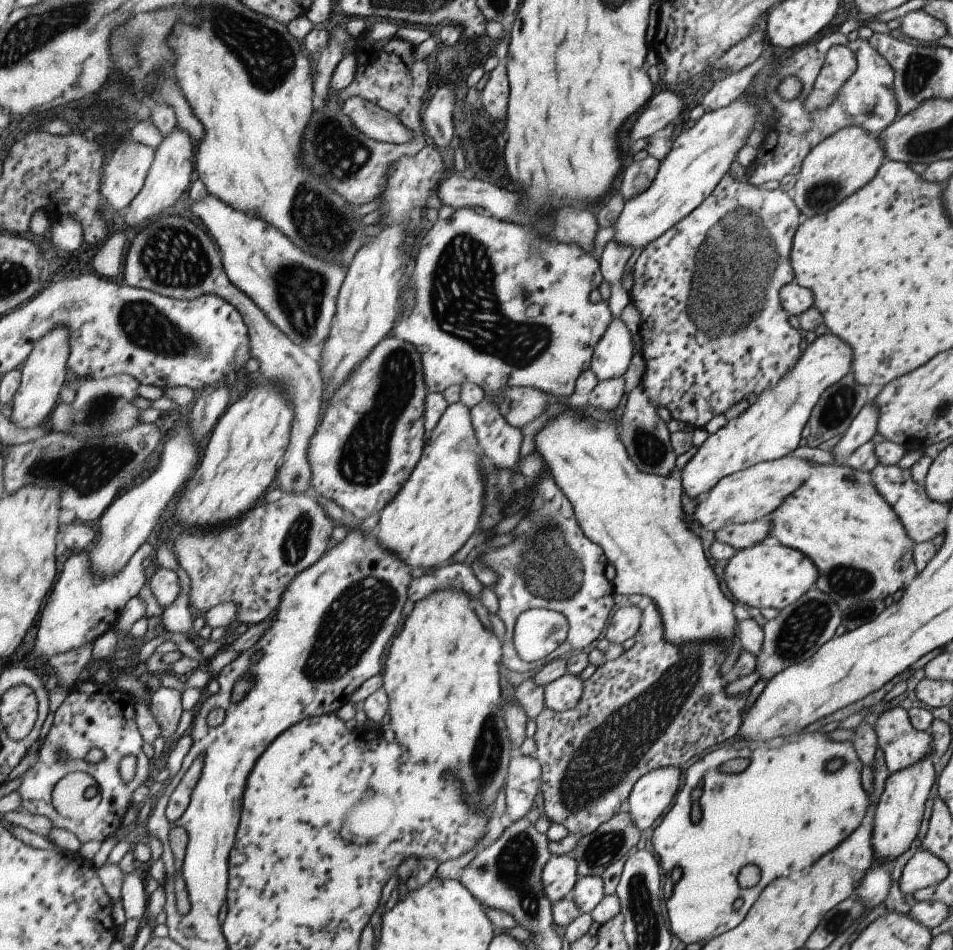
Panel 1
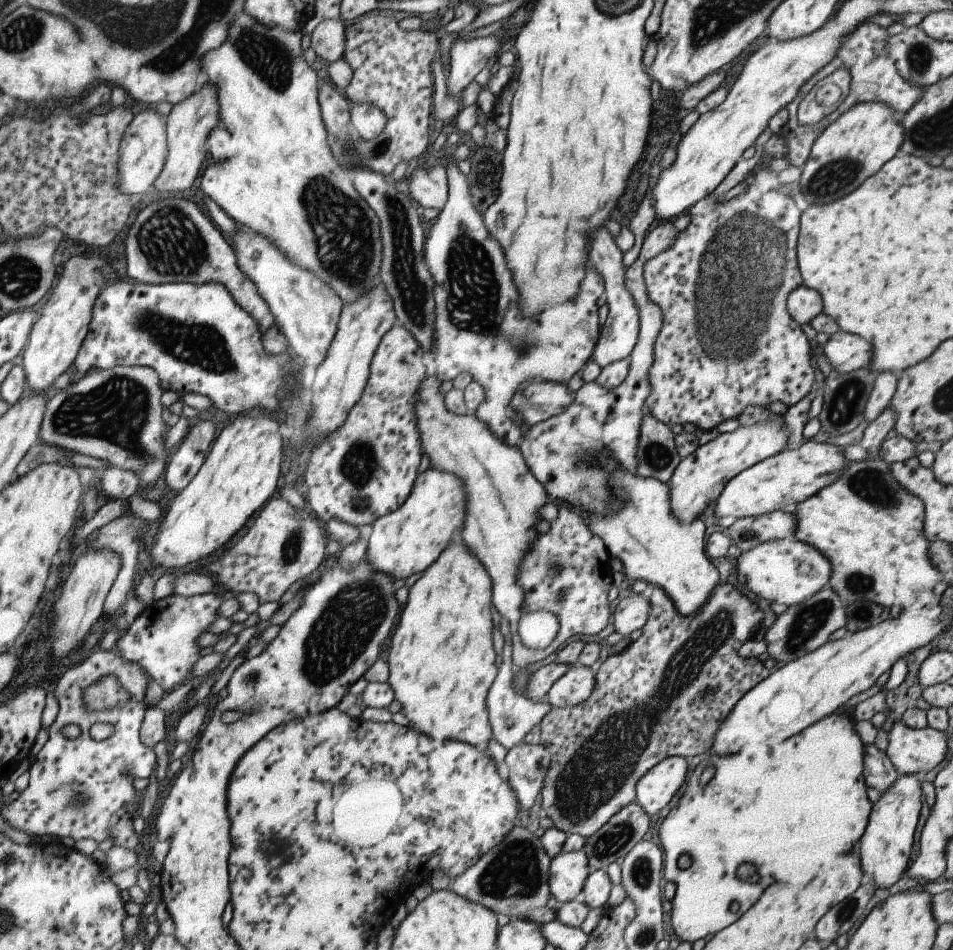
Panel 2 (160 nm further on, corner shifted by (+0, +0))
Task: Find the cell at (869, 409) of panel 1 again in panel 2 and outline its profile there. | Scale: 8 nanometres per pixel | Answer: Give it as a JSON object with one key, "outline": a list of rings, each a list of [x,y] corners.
{"outline":[[[879,371],[876,374],[871,392],[864,406],[863,418],[867,422],[872,421],[881,410],[889,404],[892,394],[895,392],[897,375],[889,371]]]}

